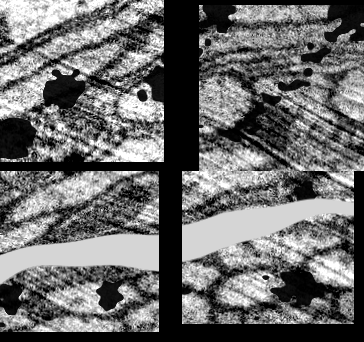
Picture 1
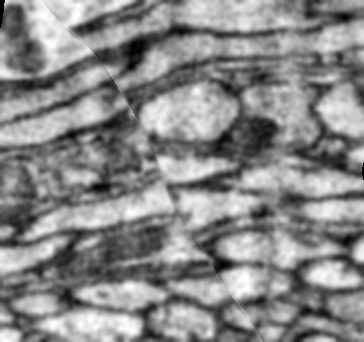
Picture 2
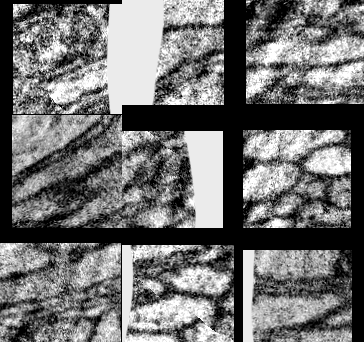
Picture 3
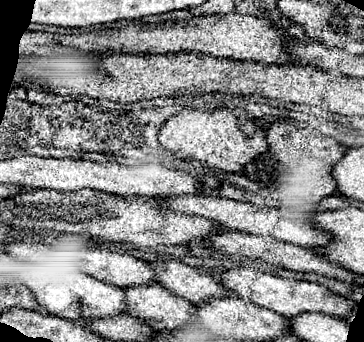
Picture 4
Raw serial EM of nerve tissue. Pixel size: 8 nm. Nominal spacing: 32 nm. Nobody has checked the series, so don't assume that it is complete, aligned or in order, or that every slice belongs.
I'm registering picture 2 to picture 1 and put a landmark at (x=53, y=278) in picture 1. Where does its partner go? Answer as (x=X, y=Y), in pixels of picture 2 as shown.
(x=73, y=275)

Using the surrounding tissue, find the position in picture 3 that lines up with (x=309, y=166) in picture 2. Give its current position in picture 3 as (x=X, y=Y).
(x=332, y=33)

